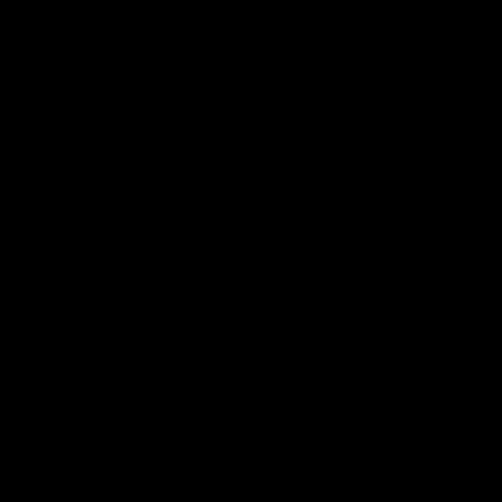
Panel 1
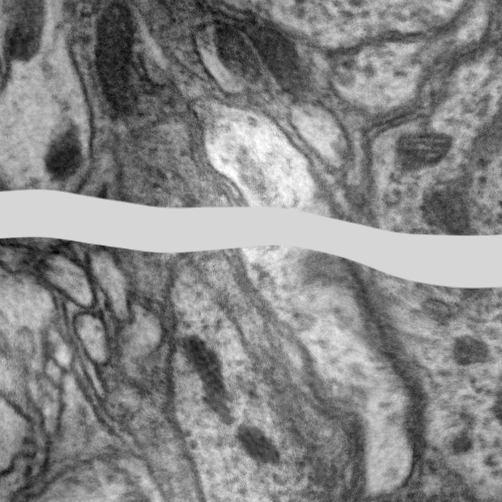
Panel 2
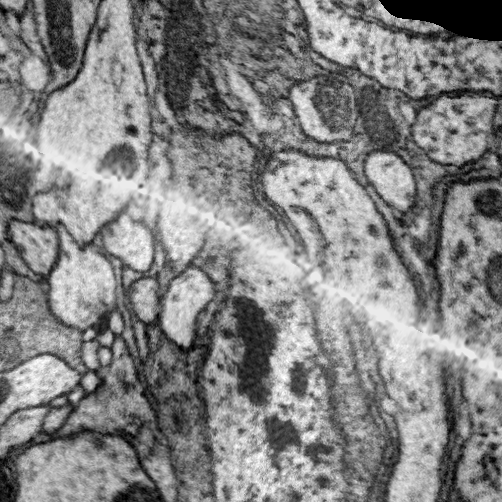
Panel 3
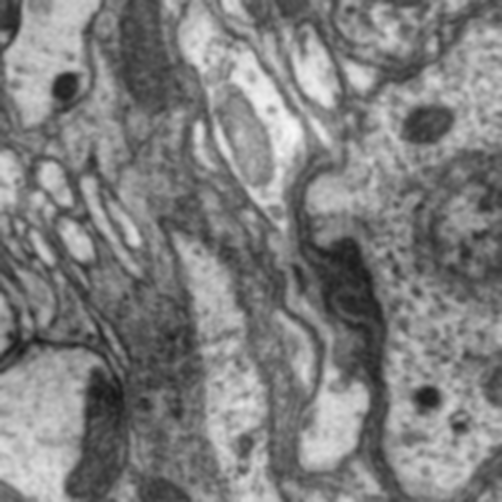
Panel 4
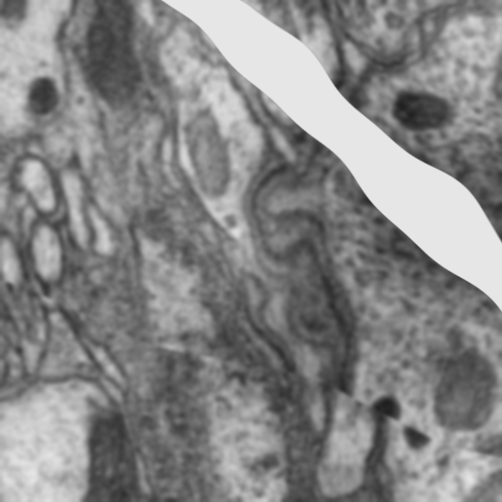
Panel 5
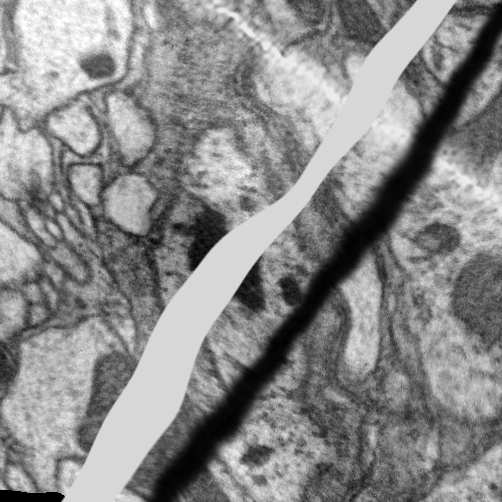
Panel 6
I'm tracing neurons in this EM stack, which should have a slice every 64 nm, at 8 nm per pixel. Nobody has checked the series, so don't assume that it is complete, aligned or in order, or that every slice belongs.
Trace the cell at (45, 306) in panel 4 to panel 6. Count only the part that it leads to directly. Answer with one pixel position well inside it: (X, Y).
(37, 315)

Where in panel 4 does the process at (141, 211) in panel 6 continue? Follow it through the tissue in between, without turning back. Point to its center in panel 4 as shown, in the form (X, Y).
(132, 235)

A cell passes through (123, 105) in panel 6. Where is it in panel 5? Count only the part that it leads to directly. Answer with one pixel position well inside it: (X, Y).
(74, 187)

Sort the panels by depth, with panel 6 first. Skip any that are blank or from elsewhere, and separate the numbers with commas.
6, 3, 2, 5, 4

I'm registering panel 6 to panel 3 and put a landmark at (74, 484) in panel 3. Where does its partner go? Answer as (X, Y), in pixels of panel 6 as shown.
(68, 358)

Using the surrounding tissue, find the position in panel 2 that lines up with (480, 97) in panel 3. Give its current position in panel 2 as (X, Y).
(410, 43)

